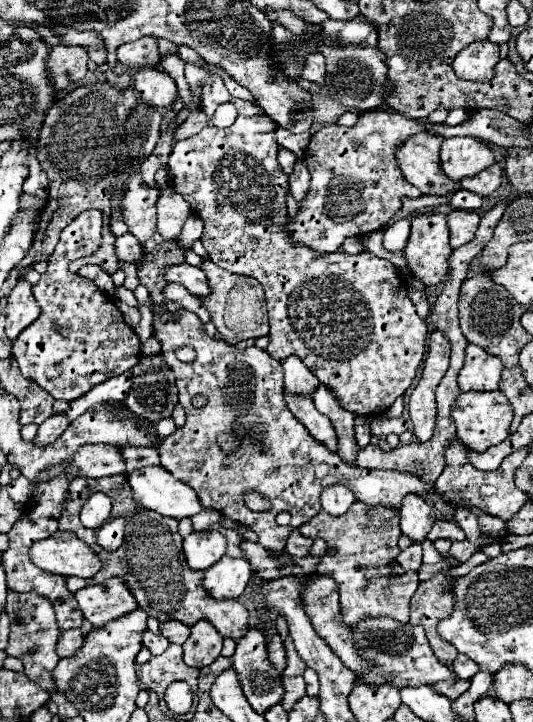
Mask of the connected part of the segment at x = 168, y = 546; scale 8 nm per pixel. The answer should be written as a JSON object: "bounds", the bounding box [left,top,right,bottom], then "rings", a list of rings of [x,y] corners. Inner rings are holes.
{"bounds":[59,475,249,641],"rings":[[[113,475],[113,477],[101,477],[101,479],[89,479],[89,477],[75,477],[69,483],[69,495],[67,503],[63,503],[61,519],[59,519],[59,531],[71,531],[83,543],[93,547],[95,553],[99,553],[99,559],[103,561],[99,573],[93,577],[93,583],[99,585],[105,579],[119,577],[129,587],[131,595],[137,599],[137,605],[147,611],[149,617],[155,617],[159,623],[163,621],[181,621],[185,625],[193,625],[199,619],[209,621],[223,637],[229,637],[233,641],[243,639],[243,635],[249,631],[249,613],[243,603],[237,599],[217,601],[203,589],[203,571],[193,571],[187,567],[185,555],[181,551],[181,535],[177,533],[177,521],[173,517],[163,517],[153,511],[139,511],[133,503],[133,491],[127,483],[125,475]],[[93,493],[105,493],[109,495],[113,503],[111,515],[123,515],[127,517],[127,535],[125,543],[113,551],[107,553],[95,543],[95,529],[87,529],[79,521],[79,511],[83,503]]]}

